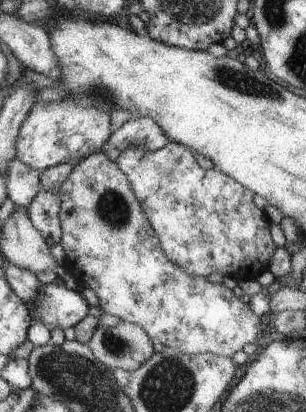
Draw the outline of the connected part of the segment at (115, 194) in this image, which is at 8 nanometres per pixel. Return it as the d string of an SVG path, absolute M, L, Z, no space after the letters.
M95 152L92 153L89 157L82 159L76 167L72 169L72 173L68 175L68 179L62 183L60 189L60 213L59 219L62 229L62 236L60 245L64 248L66 252L66 262L63 267L70 272L72 275L75 275L83 287L92 289L99 300L99 307L104 314L110 314L112 317L120 319L120 321L132 323L133 325L138 325L146 331L146 335L150 337L150 342L152 343L152 348L155 353L162 353L168 349L174 349L174 351L180 351L185 355L197 355L198 353L210 353L214 356L223 356L226 358L232 358L234 354L238 351L241 351L246 344L256 344L260 341L261 336L263 335L263 330L261 326L260 317L256 316L249 305L244 303L241 299L236 297L234 291L228 289L220 283L212 283L206 277L196 277L196 275L190 275L186 273L184 269L180 269L178 265L174 265L162 251L160 247L160 241L158 241L158 235L154 232L152 225L146 219L142 207L136 195L134 195L134 189L128 181L128 177L120 171L118 165L115 162L110 161L104 152Z

